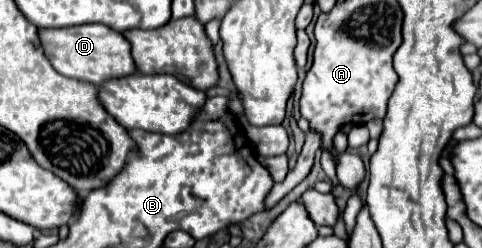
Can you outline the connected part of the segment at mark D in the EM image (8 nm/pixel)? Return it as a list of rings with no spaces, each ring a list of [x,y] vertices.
[[[84,24],[50,30],[40,28],[40,40],[52,66],[68,78],[100,86],[106,80],[130,76],[136,72],[136,64],[130,54],[130,42],[122,34],[112,32],[112,28],[108,28],[106,24]]]

